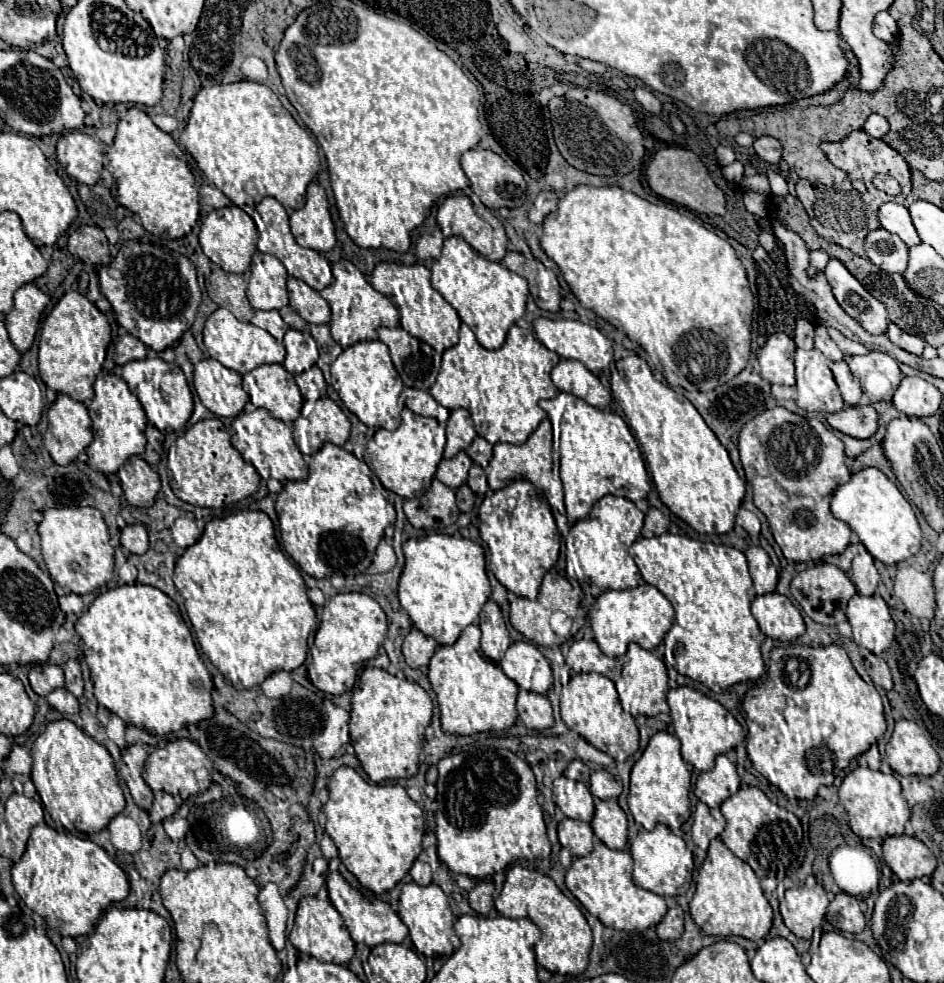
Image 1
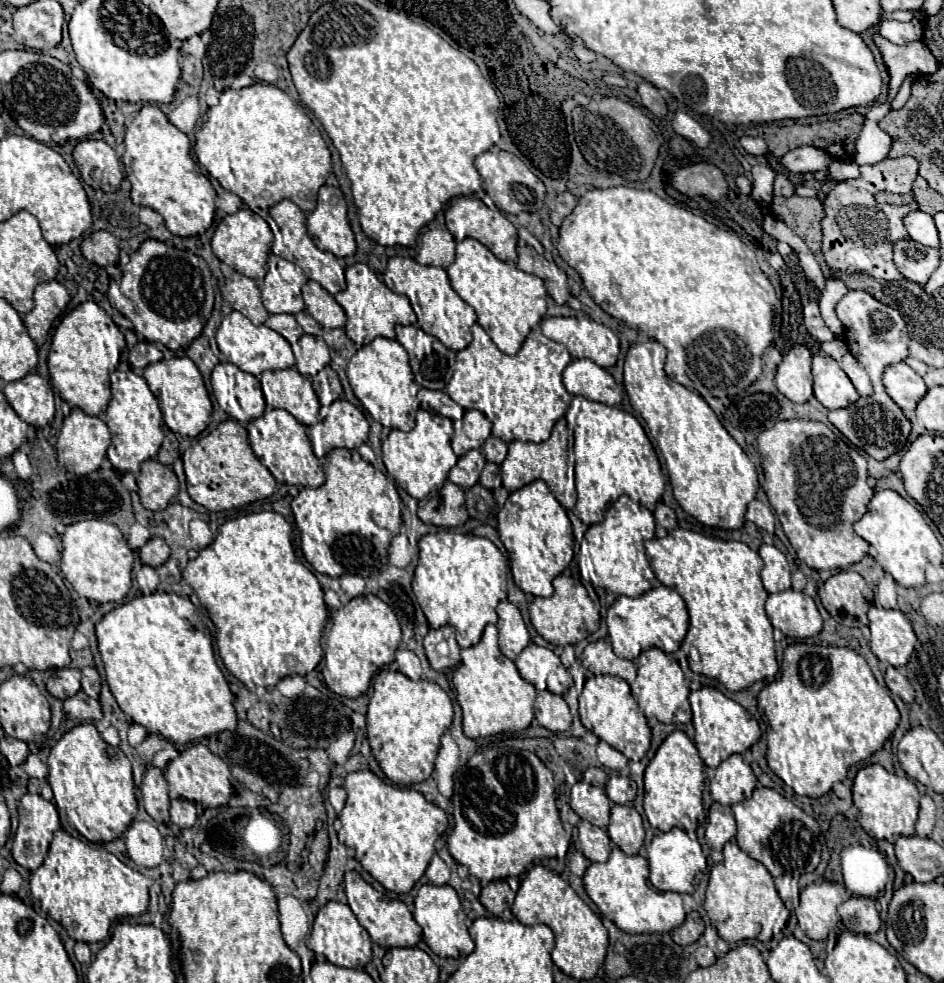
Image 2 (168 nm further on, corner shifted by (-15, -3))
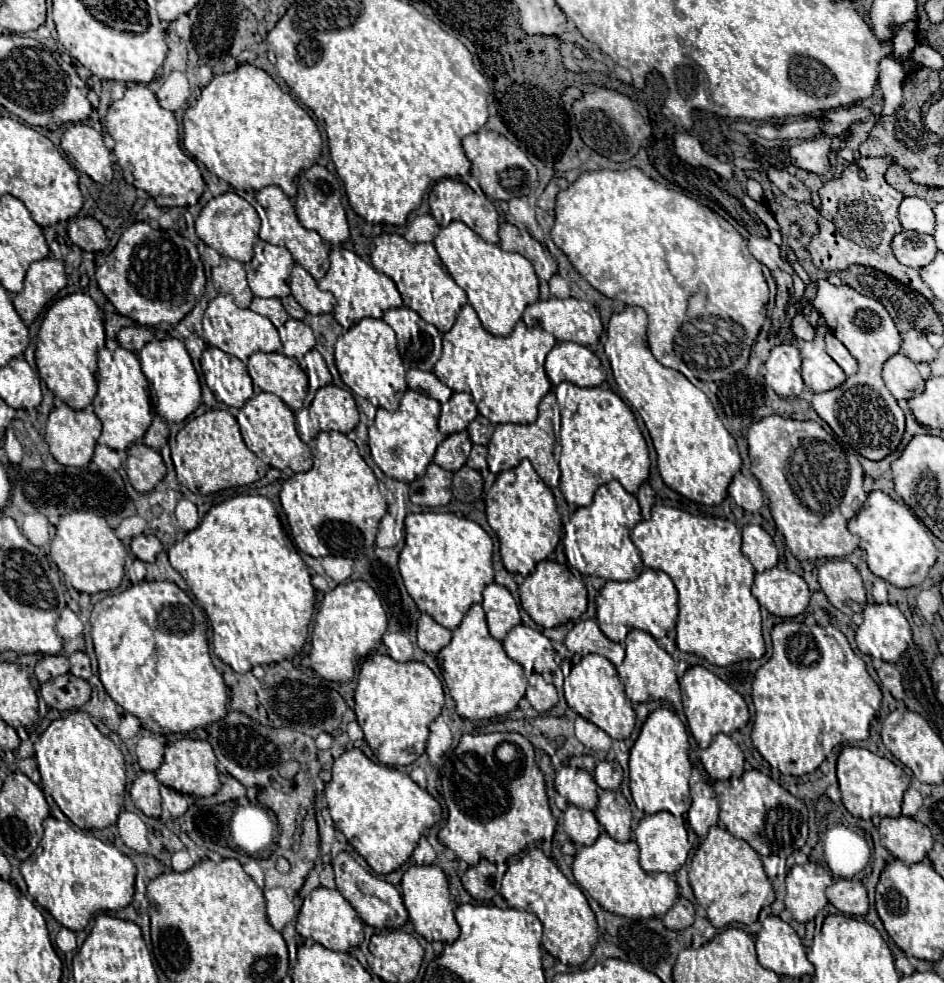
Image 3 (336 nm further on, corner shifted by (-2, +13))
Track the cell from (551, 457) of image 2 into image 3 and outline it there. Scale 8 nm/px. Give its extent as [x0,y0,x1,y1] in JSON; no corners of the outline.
[487,390,560,488]

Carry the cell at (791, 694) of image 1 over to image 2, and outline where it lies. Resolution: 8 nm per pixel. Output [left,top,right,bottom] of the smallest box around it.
[758,642,900,798]

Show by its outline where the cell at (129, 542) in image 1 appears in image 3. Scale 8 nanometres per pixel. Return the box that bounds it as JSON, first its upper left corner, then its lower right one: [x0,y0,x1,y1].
[131,534,161,562]

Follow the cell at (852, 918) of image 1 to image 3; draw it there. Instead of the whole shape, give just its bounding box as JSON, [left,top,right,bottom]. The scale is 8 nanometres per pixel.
[827,880,869,916]

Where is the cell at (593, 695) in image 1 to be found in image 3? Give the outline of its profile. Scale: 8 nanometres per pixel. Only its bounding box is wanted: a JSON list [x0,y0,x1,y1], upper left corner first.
[565,654,635,740]

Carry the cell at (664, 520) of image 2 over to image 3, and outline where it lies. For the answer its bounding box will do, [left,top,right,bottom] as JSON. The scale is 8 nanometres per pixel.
[637,482,655,520]

